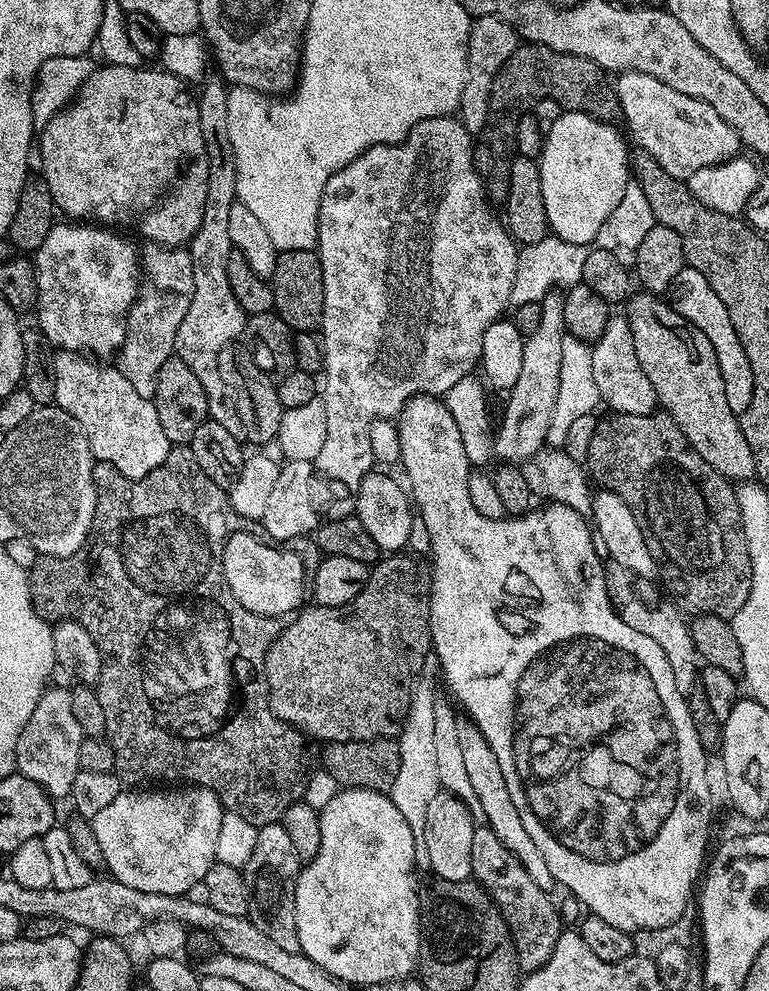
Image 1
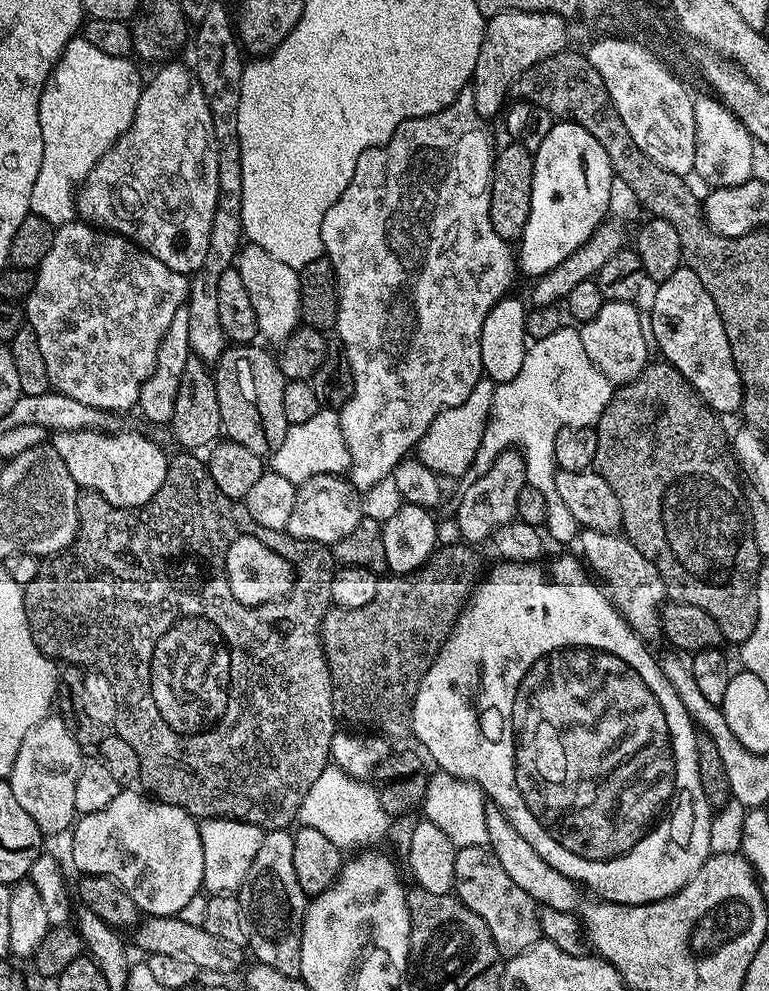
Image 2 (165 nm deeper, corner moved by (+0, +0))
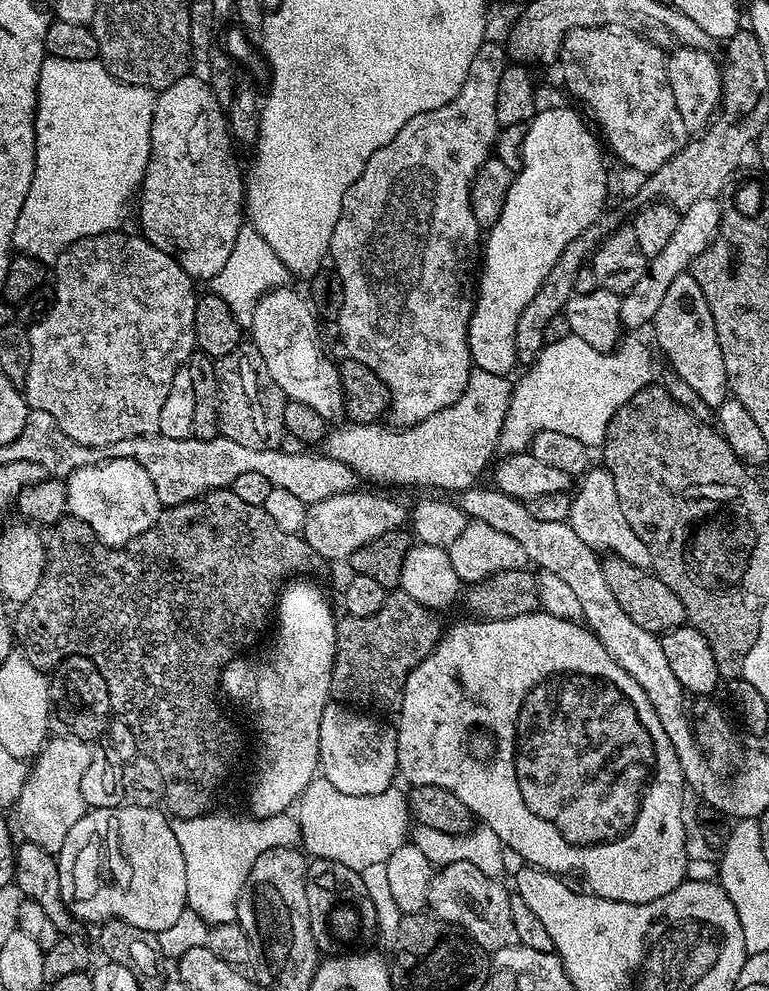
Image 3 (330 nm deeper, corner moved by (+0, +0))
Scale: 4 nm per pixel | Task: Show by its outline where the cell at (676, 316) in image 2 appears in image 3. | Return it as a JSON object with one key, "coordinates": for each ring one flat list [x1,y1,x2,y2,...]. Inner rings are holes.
{"coordinates":[[691,274,674,278,670,286,666,286,666,294,662,297,662,306,658,306,658,314,654,321,656,328,656,344,664,351,668,359,667,367,698,394,701,405,706,409,719,408,722,401,729,399,726,366,722,362,722,346,718,346,718,334,714,330,714,318,710,314,710,306,706,306,706,294,702,294,702,286]]}

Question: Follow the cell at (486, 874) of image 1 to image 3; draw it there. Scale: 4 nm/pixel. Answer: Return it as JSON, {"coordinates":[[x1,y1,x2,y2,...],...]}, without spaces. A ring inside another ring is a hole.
{"coordinates":[[458,858,449,864,441,864,433,871,428,898,430,908,444,919,456,923,471,936,474,944,489,954,513,947,516,940,513,897,509,889,493,873,482,870,470,858]]}

